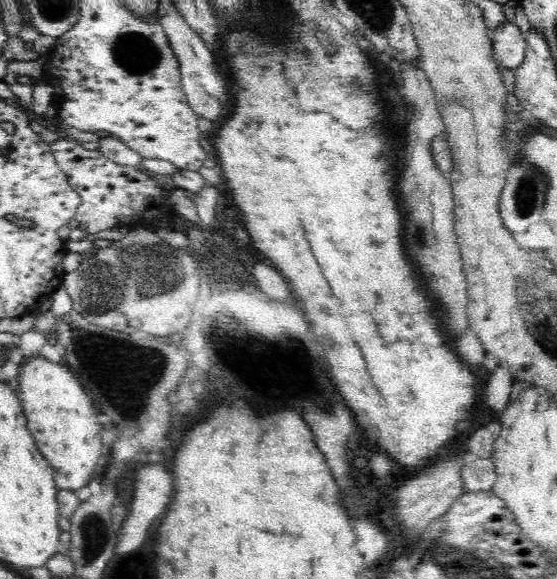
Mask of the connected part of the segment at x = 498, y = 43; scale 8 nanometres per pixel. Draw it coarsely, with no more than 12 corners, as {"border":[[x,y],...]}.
{"border":[[505,18],[488,33],[494,57],[517,69],[525,57],[526,37]]}

